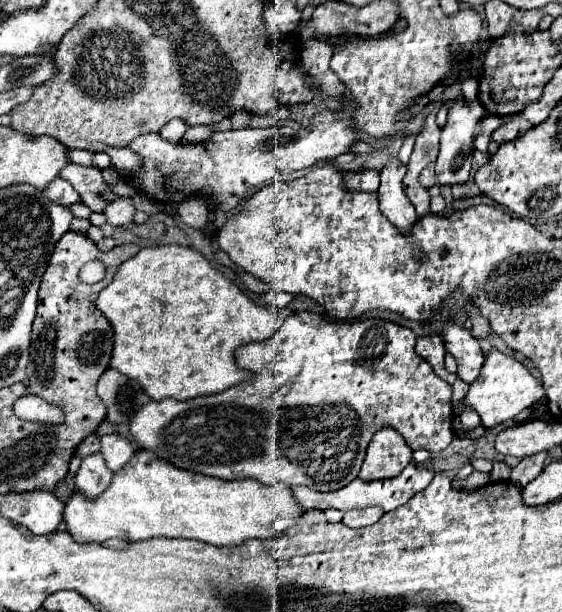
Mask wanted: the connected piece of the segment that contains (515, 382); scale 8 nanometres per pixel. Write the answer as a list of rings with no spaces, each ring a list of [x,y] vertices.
[[[492,348],[490,354],[484,360],[480,376],[470,384],[468,394],[462,400],[462,406],[454,410],[454,416],[458,418],[464,408],[470,408],[480,416],[482,426],[492,428],[492,426],[496,426],[500,422],[506,422],[506,420],[514,418],[524,408],[536,404],[542,398],[546,398],[544,396],[544,388],[536,382],[536,378],[528,372],[528,368],[522,366],[516,358],[512,358],[508,354],[502,354],[500,350]]]

